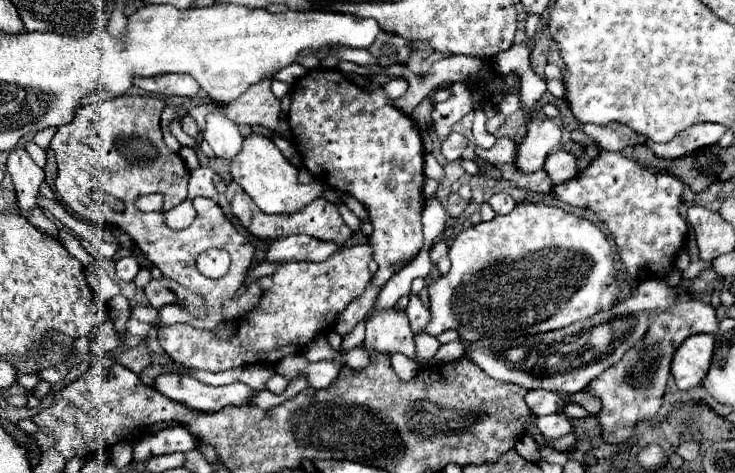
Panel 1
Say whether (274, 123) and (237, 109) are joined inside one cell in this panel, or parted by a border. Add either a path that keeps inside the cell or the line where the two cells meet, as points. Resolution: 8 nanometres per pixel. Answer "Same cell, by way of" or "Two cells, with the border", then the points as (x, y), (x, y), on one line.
Same cell, by way of (255, 117)

